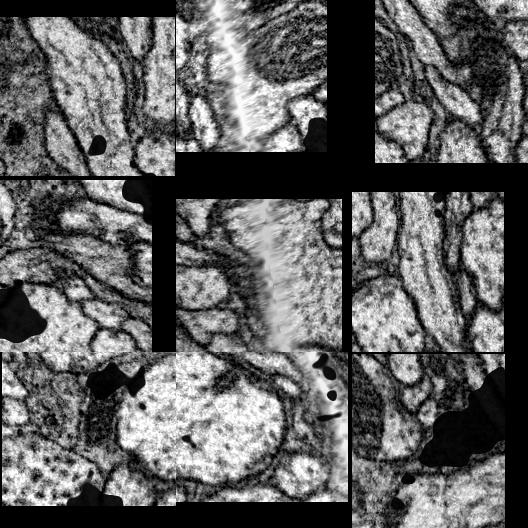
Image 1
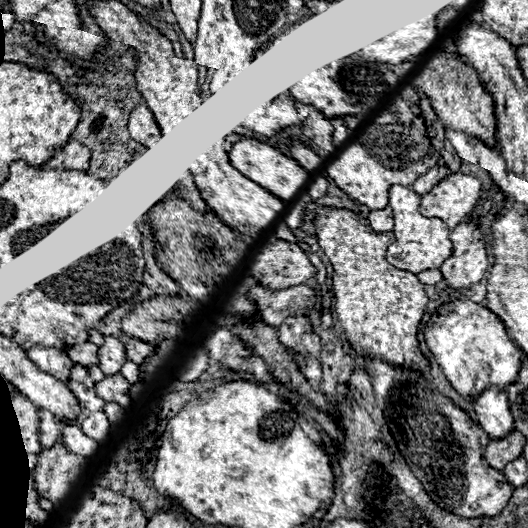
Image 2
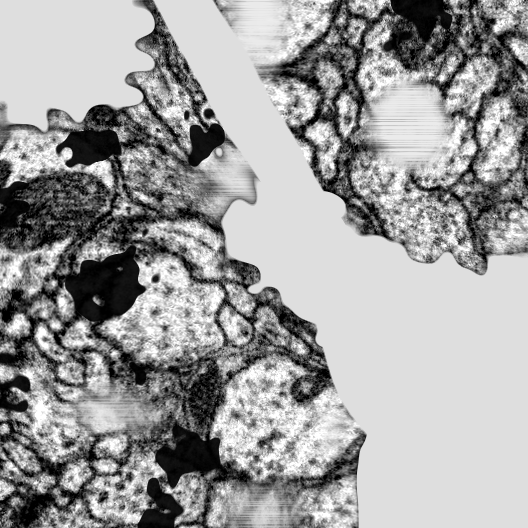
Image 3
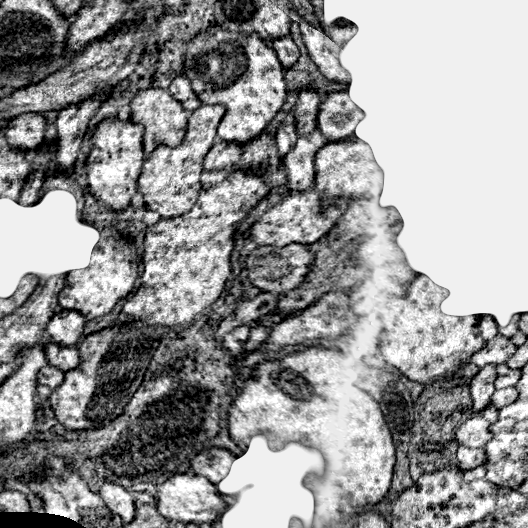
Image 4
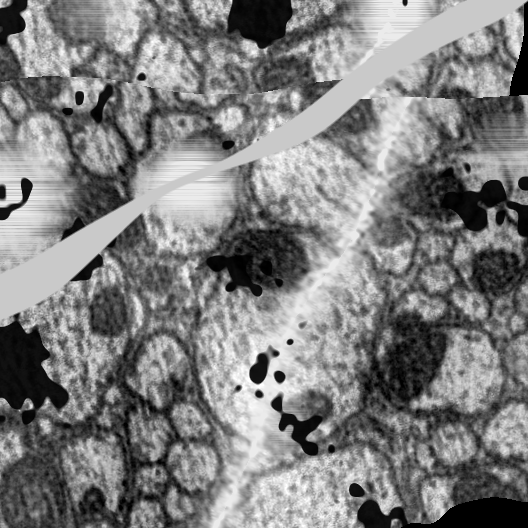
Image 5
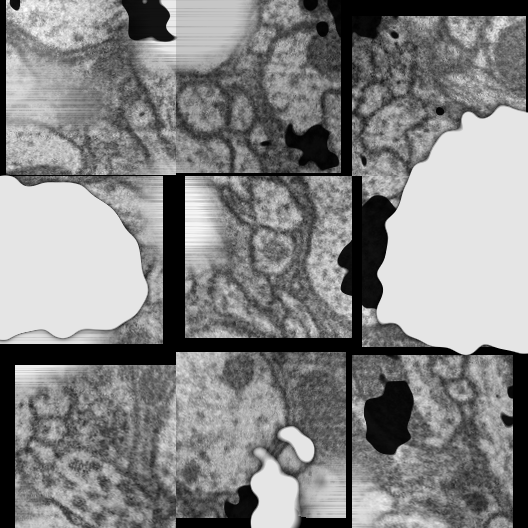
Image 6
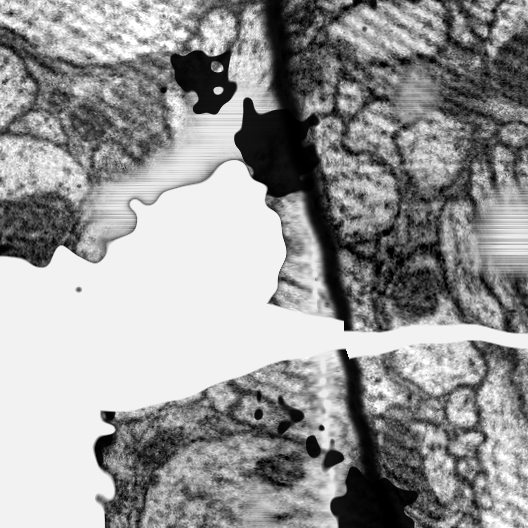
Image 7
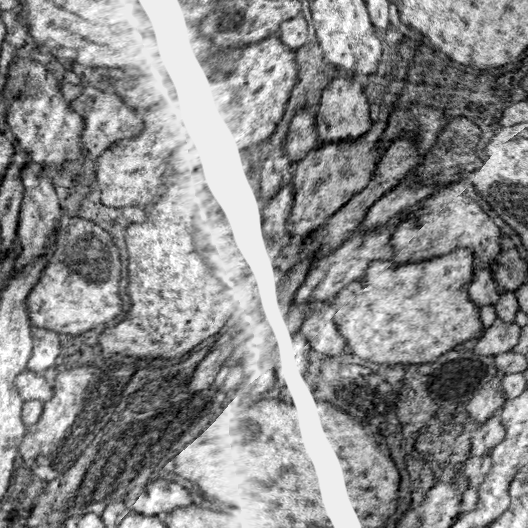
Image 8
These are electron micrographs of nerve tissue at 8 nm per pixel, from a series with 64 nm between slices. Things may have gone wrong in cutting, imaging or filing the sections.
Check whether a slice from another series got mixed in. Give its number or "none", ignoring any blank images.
5

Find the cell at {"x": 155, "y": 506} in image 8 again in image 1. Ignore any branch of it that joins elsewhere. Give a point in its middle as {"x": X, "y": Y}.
{"x": 300, "y": 475}

